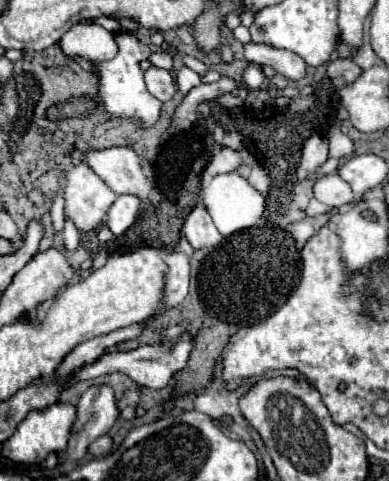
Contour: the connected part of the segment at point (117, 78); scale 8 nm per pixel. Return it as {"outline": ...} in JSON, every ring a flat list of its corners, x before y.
{"outline":[[120,32,116,34,116,42,118,42,118,54,108,60,108,62,100,62,100,96,102,102,106,104,106,110,114,116,128,116,128,118,136,118,140,120,142,128,152,126,158,116,160,116,160,108,162,102,156,100,144,84,144,72,140,68,140,62,146,60,150,56,150,48,146,44,140,44,132,32]]}

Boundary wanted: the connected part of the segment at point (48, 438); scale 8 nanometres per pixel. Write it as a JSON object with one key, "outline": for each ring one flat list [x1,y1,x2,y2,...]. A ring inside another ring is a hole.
{"outline":[[52,404,44,410,32,410,26,420,16,428,16,432,4,442,2,454,14,462,24,464,38,464,42,462,50,452,62,452,66,450,66,442,70,438,70,428,76,418,76,408,70,404]]}

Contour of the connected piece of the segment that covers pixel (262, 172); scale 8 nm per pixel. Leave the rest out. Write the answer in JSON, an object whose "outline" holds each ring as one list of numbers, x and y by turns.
{"outline":[[256,164,250,172,250,184,254,188,258,188,260,192,266,192,270,188,270,174,268,174,268,166,264,164]]}

